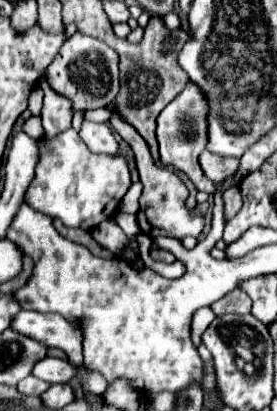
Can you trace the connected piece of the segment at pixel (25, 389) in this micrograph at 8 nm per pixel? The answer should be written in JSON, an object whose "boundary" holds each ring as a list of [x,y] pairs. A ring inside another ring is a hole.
{"boundary":[[[28,375],[26,379],[22,379],[22,381],[16,385],[16,389],[18,389],[20,393],[24,393],[24,395],[42,395],[48,387],[50,387],[50,383],[40,381],[40,379],[32,377],[32,375]]]}

